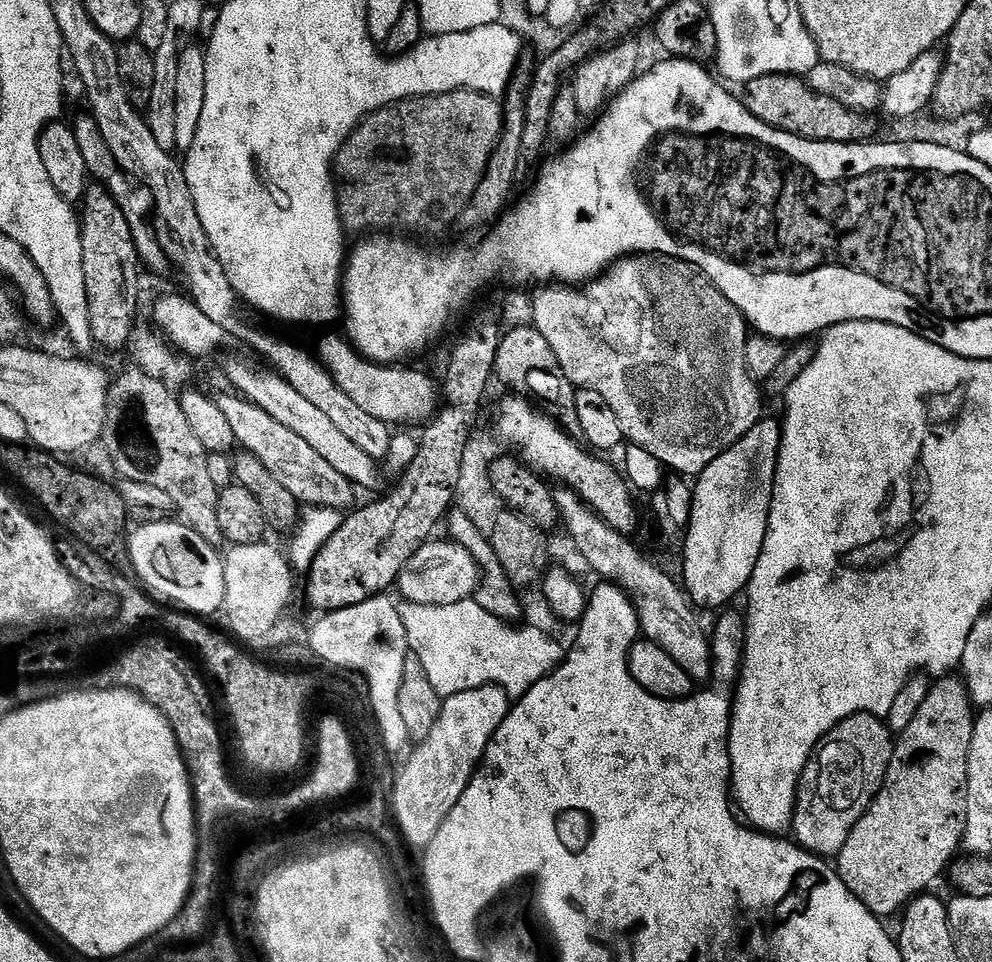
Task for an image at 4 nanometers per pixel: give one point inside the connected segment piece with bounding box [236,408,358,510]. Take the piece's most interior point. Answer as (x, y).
(313, 481)

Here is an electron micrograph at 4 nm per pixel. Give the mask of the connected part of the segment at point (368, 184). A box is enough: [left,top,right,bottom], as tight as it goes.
[334,88,503,238]

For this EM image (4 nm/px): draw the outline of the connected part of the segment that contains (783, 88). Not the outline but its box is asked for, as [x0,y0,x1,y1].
[742,76,872,144]

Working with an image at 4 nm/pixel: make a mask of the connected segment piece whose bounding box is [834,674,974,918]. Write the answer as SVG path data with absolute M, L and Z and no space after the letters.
M948 674L943 678L937 679L935 683L929 687L926 694L926 702L922 702L918 714L914 714L914 722L910 722L910 726L906 726L904 732L899 733L895 737L894 747L892 749L892 761L888 767L888 773L884 779L884 784L880 788L879 794L872 799L872 804L866 810L866 814L862 814L862 818L858 818L858 822L854 826L854 830L850 830L850 838L846 838L846 842L842 846L840 855L835 857L834 867L840 873L842 882L846 882L846 886L852 891L858 899L863 902L875 916L887 918L901 911L905 906L912 903L913 899L921 894L927 893L928 888L940 875L949 871L950 865L957 859L958 853L961 851L964 842L964 831L967 822L967 758L970 754L971 736L974 723L974 705L971 698L968 697L968 687L964 685L963 679L956 674Z

